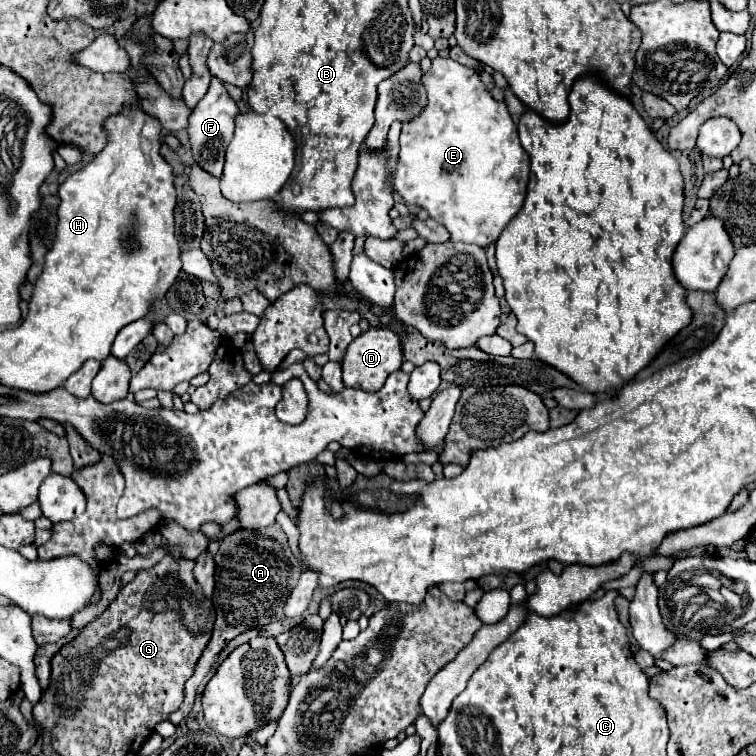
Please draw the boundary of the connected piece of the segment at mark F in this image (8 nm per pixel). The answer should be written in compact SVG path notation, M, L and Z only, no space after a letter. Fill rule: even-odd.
M212 78L208 94L204 96L204 100L198 102L198 106L194 108L194 112L188 120L186 130L188 130L188 138L190 138L192 156L194 156L196 164L212 176L220 176L220 172L224 168L224 152L226 152L228 140L232 140L232 120L234 120L236 112L240 112L238 104L228 96L222 82Z

